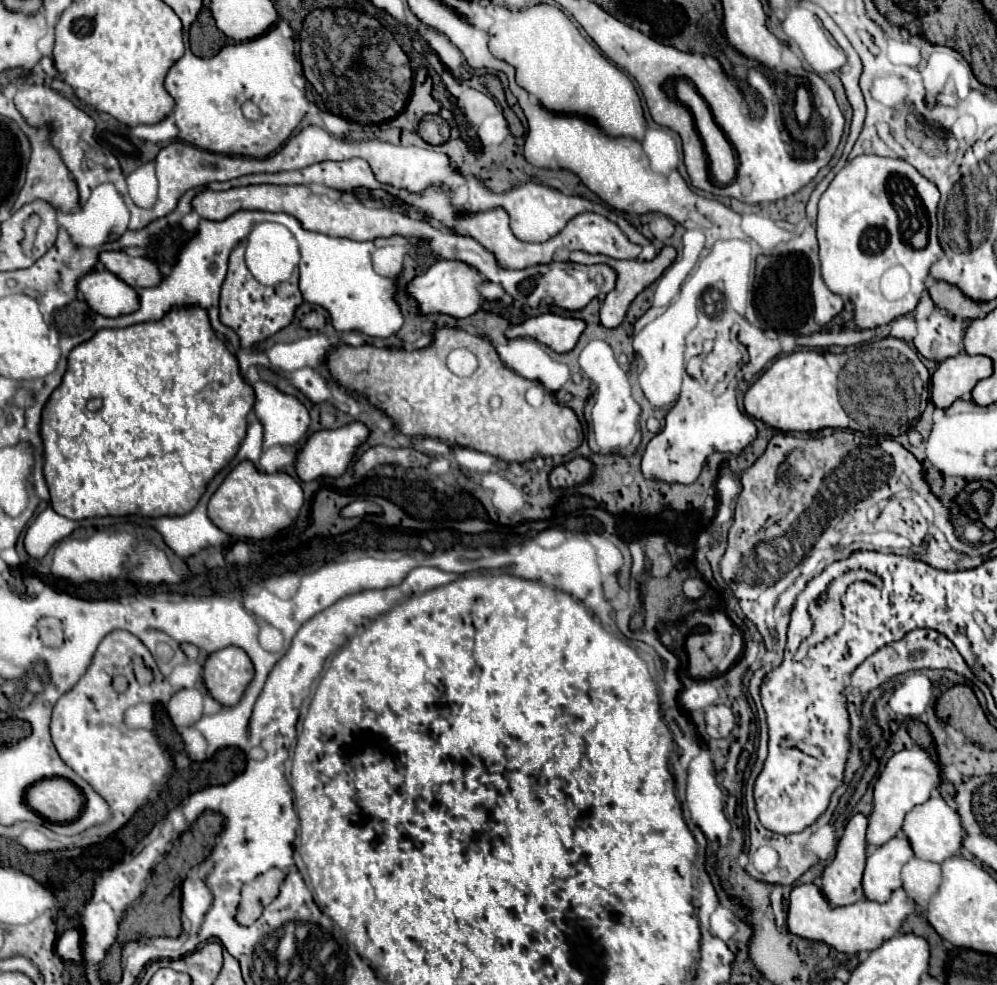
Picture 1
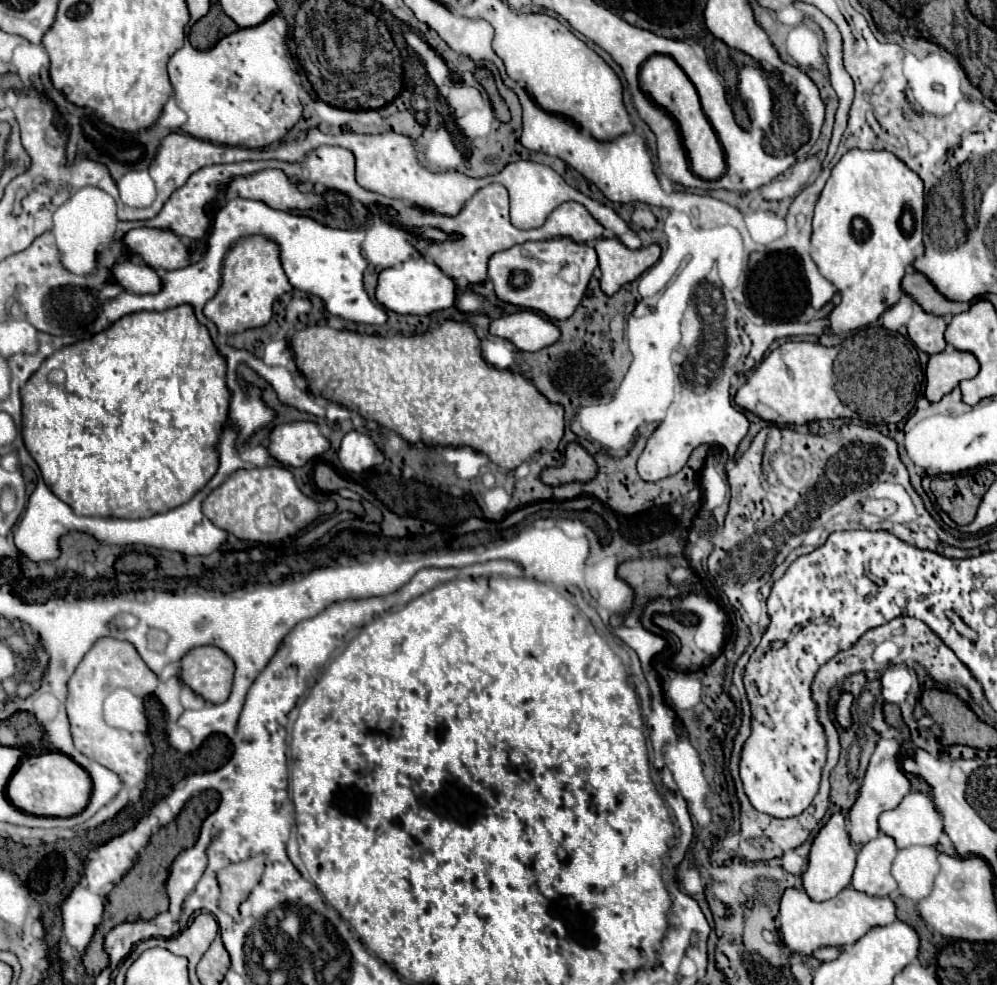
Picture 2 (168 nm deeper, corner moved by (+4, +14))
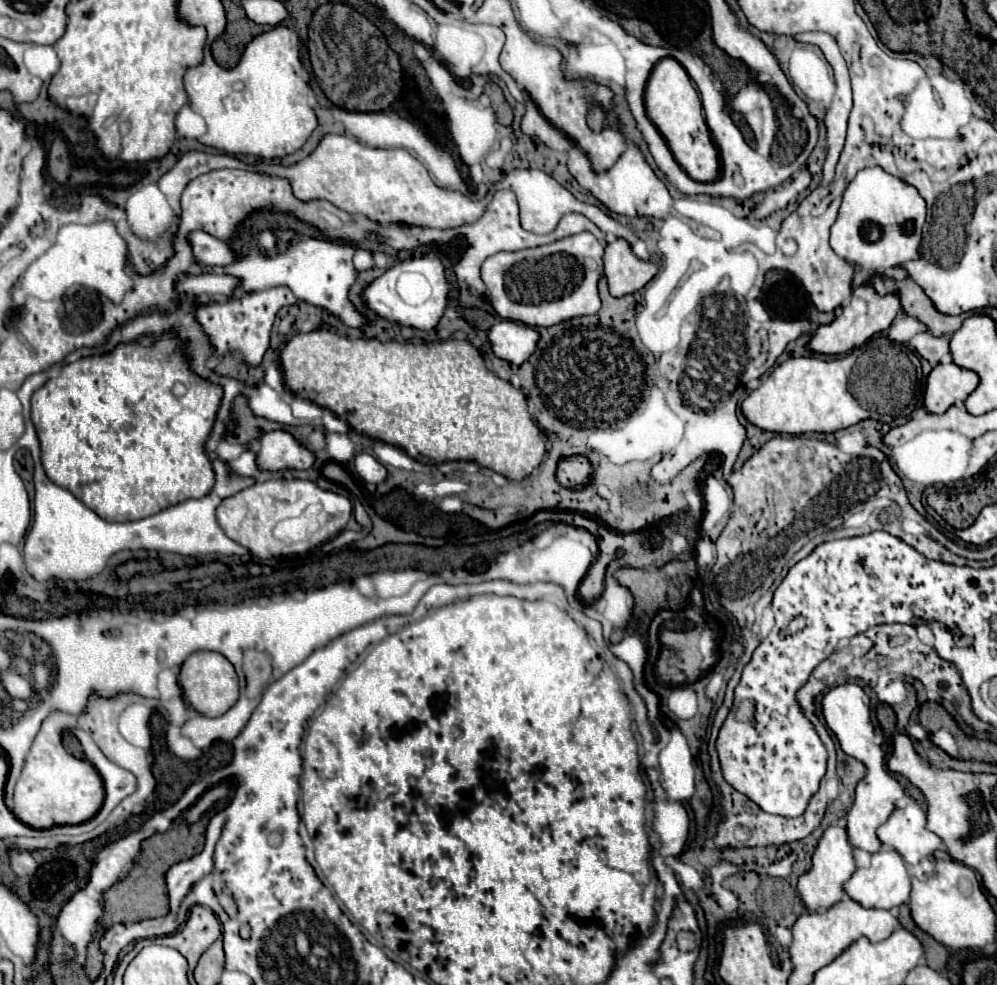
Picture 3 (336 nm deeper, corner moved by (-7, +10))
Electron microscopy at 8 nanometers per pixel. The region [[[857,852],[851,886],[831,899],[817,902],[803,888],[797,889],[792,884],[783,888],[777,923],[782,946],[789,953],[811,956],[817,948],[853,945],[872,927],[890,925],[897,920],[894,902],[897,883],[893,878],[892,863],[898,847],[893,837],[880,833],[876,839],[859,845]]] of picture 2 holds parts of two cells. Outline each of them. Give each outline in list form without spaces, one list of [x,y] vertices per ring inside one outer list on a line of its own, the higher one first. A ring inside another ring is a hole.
[[[880,833],[879,837],[859,845],[851,886],[874,897],[895,897],[897,883],[892,874],[892,863],[898,847],[893,837]]]
[[[789,884],[783,889],[777,923],[782,946],[791,954],[811,956],[817,948],[843,948],[853,945],[872,927],[890,925],[897,920],[892,896],[874,897],[849,886],[842,889],[837,896],[817,902],[811,899],[803,888],[797,889]]]

